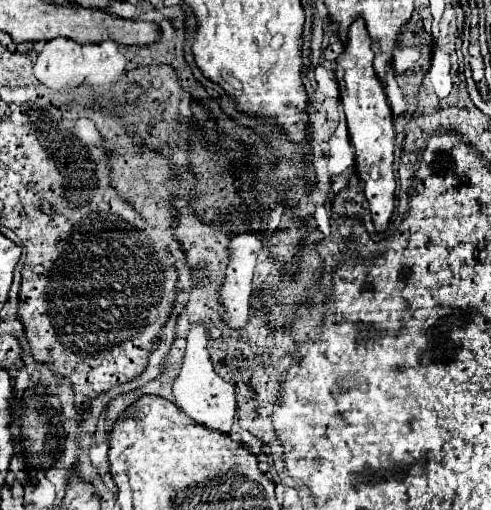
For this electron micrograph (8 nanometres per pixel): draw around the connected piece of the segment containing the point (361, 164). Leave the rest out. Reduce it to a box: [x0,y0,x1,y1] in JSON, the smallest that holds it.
[336,19,396,233]

